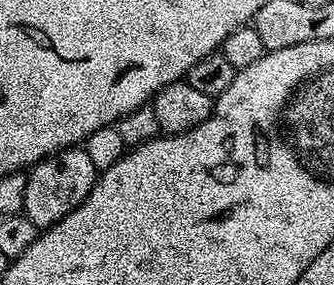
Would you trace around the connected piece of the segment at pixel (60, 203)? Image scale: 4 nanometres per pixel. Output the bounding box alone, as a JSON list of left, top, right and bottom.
[25,147,99,230]

